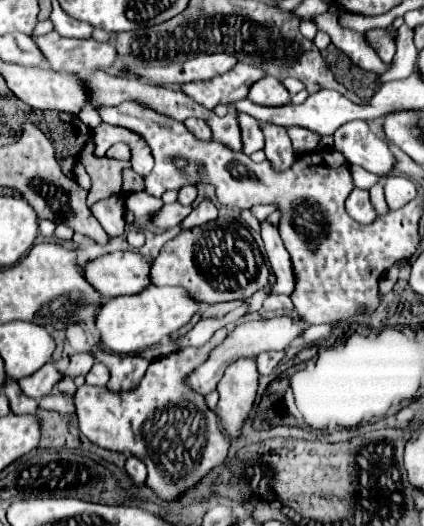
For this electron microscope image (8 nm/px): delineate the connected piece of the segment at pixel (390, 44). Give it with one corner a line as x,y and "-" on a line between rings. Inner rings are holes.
383,27
369,29
365,33
365,41
375,49
375,53
383,61
391,61
393,59
393,55
395,55
395,39
393,39
389,29
383,29

